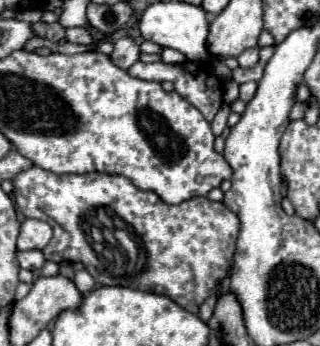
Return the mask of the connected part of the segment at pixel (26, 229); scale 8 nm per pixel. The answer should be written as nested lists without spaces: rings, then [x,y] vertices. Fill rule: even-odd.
[[[28,218],[20,226],[20,236],[18,236],[18,250],[42,250],[52,238],[52,228],[48,222]]]

